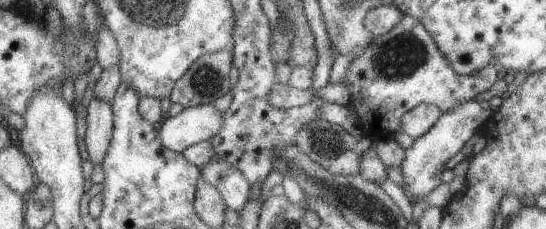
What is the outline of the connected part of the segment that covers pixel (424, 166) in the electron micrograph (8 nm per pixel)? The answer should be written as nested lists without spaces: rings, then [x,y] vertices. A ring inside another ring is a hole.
[[[475,99],[461,102],[453,110],[440,114],[437,122],[423,136],[413,139],[411,145],[403,150],[403,160],[397,168],[398,183],[403,194],[421,200],[441,184],[441,174],[447,169],[449,158],[455,156],[467,140],[472,140],[475,130],[489,118],[490,113],[489,110],[484,111]]]

